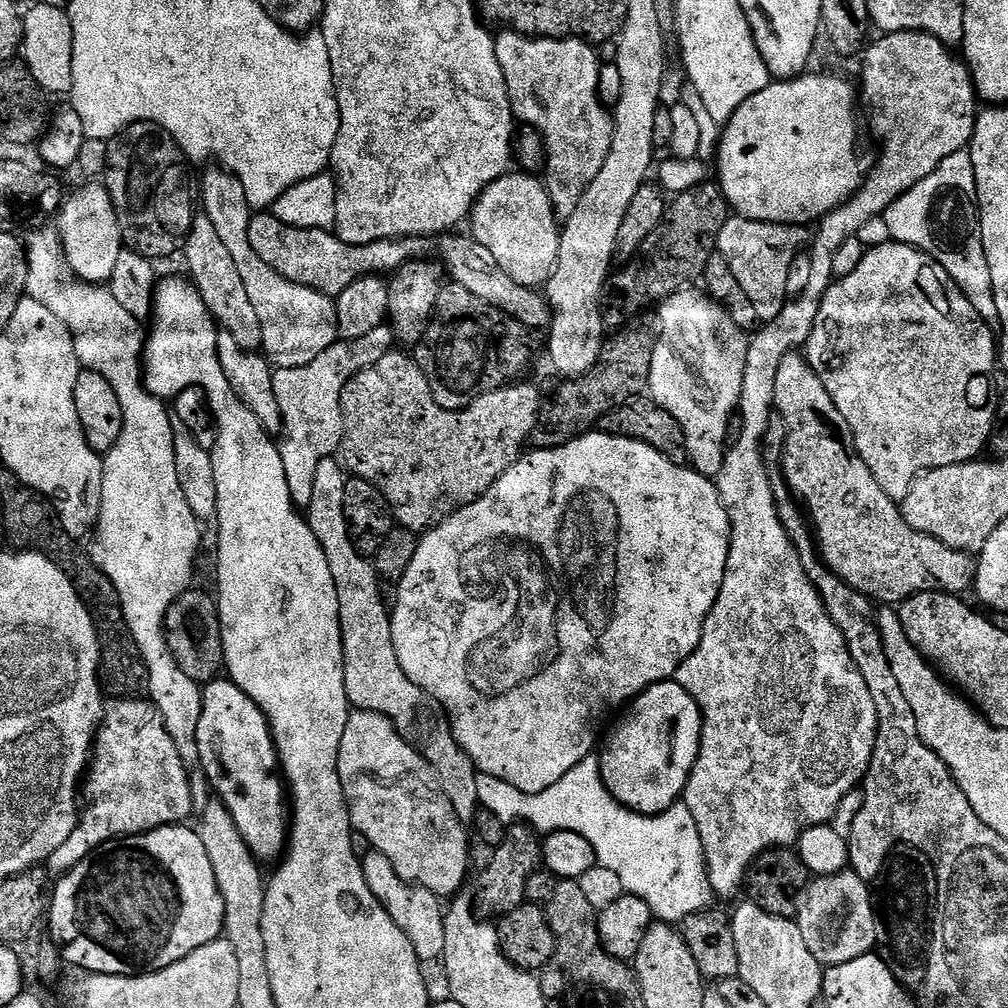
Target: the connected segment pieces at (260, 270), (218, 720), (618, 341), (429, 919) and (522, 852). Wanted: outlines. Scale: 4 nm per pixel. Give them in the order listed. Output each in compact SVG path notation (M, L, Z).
M212 166L208 170L200 184L198 180L198 200L199 203L200 200L204 203L203 215L214 222L218 238L222 238L226 250L230 250L230 258L234 258L234 266L238 266L238 274L242 274L246 294L250 294L250 303L258 312L258 322L262 326L264 339L262 348L267 359L276 368L297 368L314 362L314 358L318 358L322 350L335 344L338 339L333 297L290 282L282 274L266 266L266 262L262 262L258 254L254 254L254 246L250 246L248 237L248 223L252 221L254 212L248 206L242 182L223 167Z
M231 678L209 680L200 693L200 717L196 731L194 752L200 755L200 764L217 792L219 803L232 815L238 834L246 842L257 861L279 861L285 855L290 839L290 820L286 815L286 784L278 771L276 743L272 740L272 731L268 729L268 720L262 710L251 698L233 682Z
M624 332L607 341L600 362L584 376L568 378L541 407L540 419L532 431L531 443L536 448L557 448L577 440L599 425L610 410L635 401L649 387L654 340L644 332Z
M368 850L365 853L362 856L362 863L366 882L370 886L374 898L378 898L378 902L382 902L382 906L388 911L390 918L394 918L394 922L398 922L398 926L404 931L406 938L410 938L420 961L439 961L443 957L446 946L446 926L444 925L446 908L441 897L436 896L430 890L417 888L415 884L408 884L402 878L398 878L398 874L394 870L390 858L386 858L386 854L375 850Z
M517 822L507 825L503 842L493 852L496 853L489 858L488 865L480 876L480 885L474 891L474 900L481 913L489 912L484 914L502 918L528 900L526 886L542 864L542 840L535 828Z

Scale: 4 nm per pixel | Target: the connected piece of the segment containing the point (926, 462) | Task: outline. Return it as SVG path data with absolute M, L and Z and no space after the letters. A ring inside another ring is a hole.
M887 242L872 248L860 260L860 265L845 278L844 284L848 293L843 297L844 308L837 314L838 318L838 347L846 350L844 358L845 371L842 373L840 385L834 394L836 405L844 415L847 427L854 437L856 451L870 466L874 478L886 490L886 494L897 502L908 500L908 491L912 483L921 473L930 472L942 466L964 464L967 460L977 459L983 448L989 447L992 439L992 423L996 420L996 404L994 392L992 396L992 375L998 372L998 340L994 335L994 328L988 325L989 321L974 310L974 306L964 297L964 291L950 278L950 274L938 261L925 252L919 252L908 244Z

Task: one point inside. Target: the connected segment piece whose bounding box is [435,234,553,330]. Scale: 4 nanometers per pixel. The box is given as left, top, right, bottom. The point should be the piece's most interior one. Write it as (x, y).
(472, 266)

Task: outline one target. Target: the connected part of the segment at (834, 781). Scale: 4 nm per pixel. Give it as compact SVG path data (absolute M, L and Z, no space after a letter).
M889 32L881 35L879 38L881 40L877 44L869 43L866 51L863 53L863 56L865 56L862 100L863 103L864 100L868 103L868 112L872 115L872 132L880 139L880 157L877 158L876 165L873 168L871 165L870 171L865 175L864 182L860 185L859 190L845 204L841 204L839 208L828 212L823 220L819 221L818 229L820 228L820 233L817 236L815 233L814 243L811 245L811 248L813 247L812 273L808 276L808 285L804 288L804 296L798 297L793 304L792 301L785 303L780 313L773 320L767 321L751 337L748 348L748 362L744 371L744 385L740 395L740 404L743 405L743 408L745 407L744 429L740 432L740 441L736 445L733 443L727 449L722 470L714 480L724 503L724 509L728 511L728 517L732 523L732 545L728 555L728 572L724 575L722 590L718 594L716 604L712 608L712 613L710 613L708 620L704 624L704 633L696 647L695 654L690 659L684 661L684 664L680 667L678 682L696 699L696 704L700 708L700 715L704 718L704 725L700 731L700 753L694 762L692 773L684 787L682 803L688 807L690 814L694 814L694 822L698 826L698 834L702 838L702 846L704 847L704 863L708 866L708 882L712 885L712 891L717 897L734 895L739 890L740 883L743 880L745 883L750 869L764 853L771 852L774 848L791 849L806 830L817 828L823 824L831 825L836 819L836 812L839 810L839 804L842 800L851 791L856 790L861 781L869 775L872 767L872 755L876 753L876 738L880 734L880 715L876 708L876 697L873 696L864 673L856 665L856 660L852 656L852 650L848 646L848 641L844 639L843 630L832 619L832 614L828 611L824 603L824 597L820 595L817 585L815 583L812 585L812 580L808 577L807 570L804 569L804 560L800 557L799 550L792 545L792 540L788 537L788 532L784 529L783 522L780 521L780 512L776 509L776 492L772 489L772 480L768 477L768 468L764 465L763 454L760 453L760 439L763 438L764 431L768 428L768 419L774 416L778 368L782 366L782 362L786 357L793 355L797 350L800 350L800 347L803 349L807 345L810 338L810 330L814 326L814 322L821 319L820 302L825 299L827 292L824 291L832 284L832 267L836 264L836 251L855 232L862 231L871 220L879 221L884 213L887 212L890 205L902 193L910 191L914 186L918 186L918 182L922 182L922 178L926 178L942 162L946 162L946 158L950 158L950 154L965 151L972 142L972 131L976 125L978 115L978 107L976 108L976 104L978 105L978 93L975 84L972 83L972 74L968 71L967 63L957 53L956 57L947 48L949 45L945 41L939 40L938 37L932 36L928 32Z

